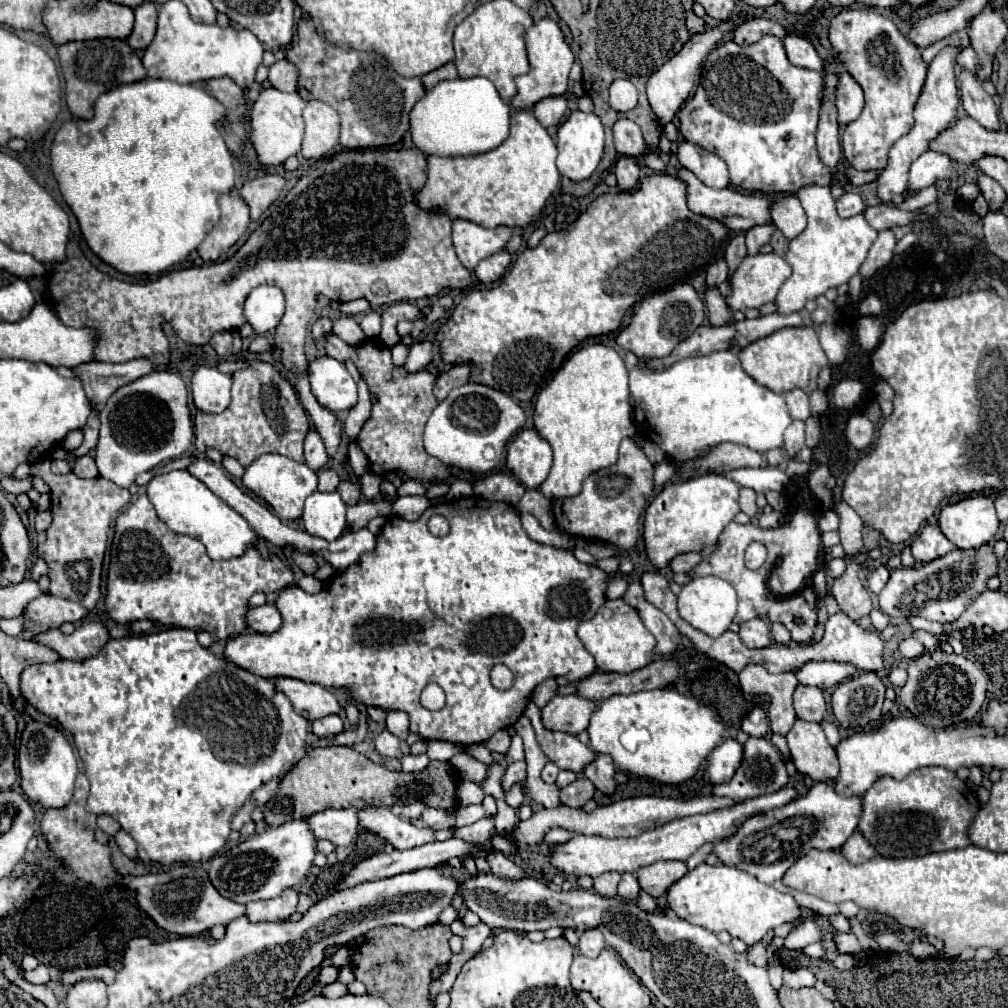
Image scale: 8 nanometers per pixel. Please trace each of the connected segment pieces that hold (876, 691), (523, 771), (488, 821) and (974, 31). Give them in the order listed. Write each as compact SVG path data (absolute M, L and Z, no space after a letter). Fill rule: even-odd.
M863 672L859 678L841 682L831 698L833 716L843 728L865 728L881 718L885 684L875 672Z
M525 760L515 762L515 764L511 764L507 768L507 774L503 778L503 786L505 786L505 790L509 790L515 782L523 782L525 778L527 778L527 764L525 764Z
M481 818L479 822L475 822L471 826L457 828L453 836L477 844L477 842L485 842L489 838L489 834L491 834L493 828L495 828L495 818Z
M985 6L983 12L975 16L969 30L971 46L981 62L977 68L979 80L989 80L993 76L993 58L999 46L1003 44L1005 36L1007 36L1007 26L1001 18L1001 12L991 6Z

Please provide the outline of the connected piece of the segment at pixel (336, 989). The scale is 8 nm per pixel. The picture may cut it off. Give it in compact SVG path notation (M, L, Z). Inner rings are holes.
M333 982L333 984L325 986L325 990L323 990L323 996L327 996L327 998L339 998L345 994L349 994L349 992L347 992L347 986L341 982Z

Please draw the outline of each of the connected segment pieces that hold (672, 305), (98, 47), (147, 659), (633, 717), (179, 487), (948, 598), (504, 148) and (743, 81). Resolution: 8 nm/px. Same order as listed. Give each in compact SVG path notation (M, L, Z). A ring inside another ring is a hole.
M677 284L675 288L663 292L663 294L653 294L645 298L633 312L631 324L627 324L619 336L617 344L625 350L631 350L637 358L663 358L669 356L671 350L689 338L697 326L705 320L705 306L697 292L689 284Z
M87 40L87 42L67 42L59 46L59 62L65 76L65 100L67 108L75 118L89 120L93 116L95 100L119 84L139 82L147 76L141 58L131 50L125 40Z
M171 628L157 634L143 634L143 636L127 636L119 640L109 640L101 652L93 658L75 662L75 660L59 660L53 664L35 664L21 674L21 694L29 704L33 704L43 714L55 718L65 730L73 734L73 742L79 750L79 756L85 766L85 774L91 784L87 810L101 816L113 816L125 832L133 836L137 842L139 860L145 864L159 862L159 864L199 864L211 860L227 842L231 834L231 818L239 812L245 800L251 796L253 790L261 788L265 782L285 774L303 754L305 754L305 736L309 732L307 720L293 710L293 704L287 700L283 692L275 690L275 682L255 676L243 668L237 668L223 658L213 656L207 648L197 642L197 636L189 628Z
M655 688L603 700L591 714L587 732L591 748L609 754L619 770L655 778L663 784L679 784L699 772L711 750L721 744L725 726L709 706L675 690ZM645 730L649 742L645 742Z
M171 470L167 474L155 476L147 484L147 498L155 506L155 512L161 522L165 522L177 534L185 534L203 542L207 554L213 560L241 556L245 552L245 546L253 544L253 538L257 536L243 516L239 516L231 506L227 506L219 496L215 496L189 470Z
M987 542L983 548L977 550L951 550L947 556L941 556L933 562L919 564L913 568L899 568L891 570L889 582L879 592L879 606L885 614L893 618L909 618L921 616L933 622L955 622L967 604L971 604L981 592L987 590L987 580L997 576L999 572L999 558L993 552L993 544Z
M531 110L511 112L509 138L495 150L477 156L441 158L427 156L427 182L415 192L415 202L425 212L447 212L451 220L471 220L483 228L531 224L547 198L559 188L561 174L555 166L557 146Z
M763 36L759 42L739 46L733 40L721 42L711 50L703 64L701 84L693 98L679 110L679 132L685 140L717 154L729 166L731 186L747 192L797 192L803 186L829 186L831 174L819 160L815 144L815 128L819 122L823 76L815 70L793 66L787 60L783 42L775 36Z

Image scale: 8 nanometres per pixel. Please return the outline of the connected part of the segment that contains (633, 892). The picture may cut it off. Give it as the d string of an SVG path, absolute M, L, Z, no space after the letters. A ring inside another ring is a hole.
M621 874L621 882L619 882L619 896L623 900L635 900L639 894L639 882L635 878L635 874Z

